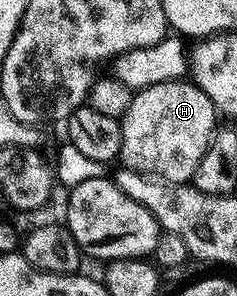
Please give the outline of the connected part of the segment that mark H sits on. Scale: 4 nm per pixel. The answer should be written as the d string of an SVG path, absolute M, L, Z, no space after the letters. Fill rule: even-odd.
M192 81L151 84L151 88L143 88L134 93L131 108L127 108L127 112L119 120L123 132L120 161L128 169L150 176L160 176L169 184L188 183L195 168L199 168L199 160L203 160L203 152L207 152L211 144L214 130L218 129L217 118L219 119L219 111L213 101L194 86Z

